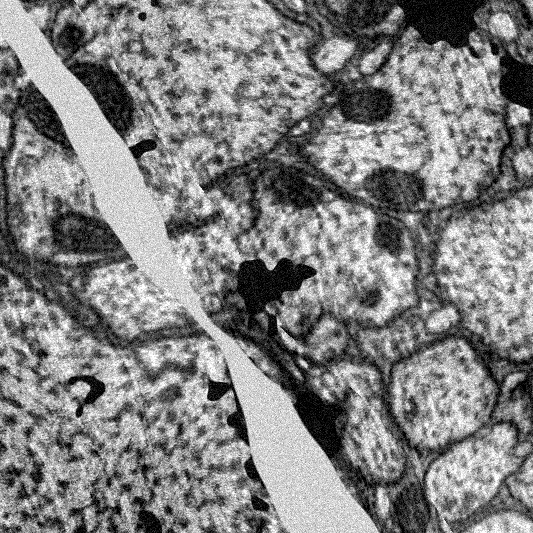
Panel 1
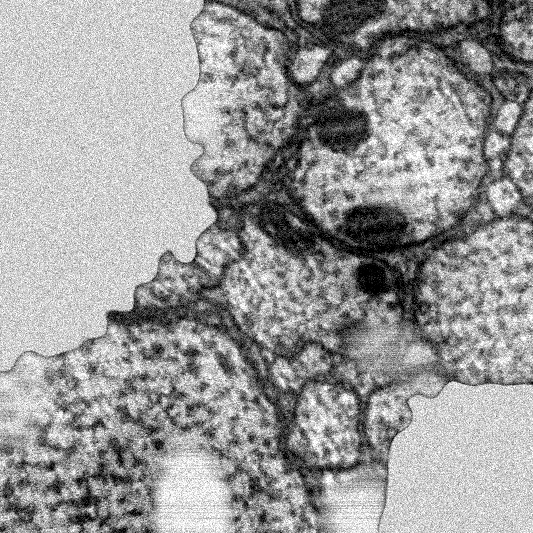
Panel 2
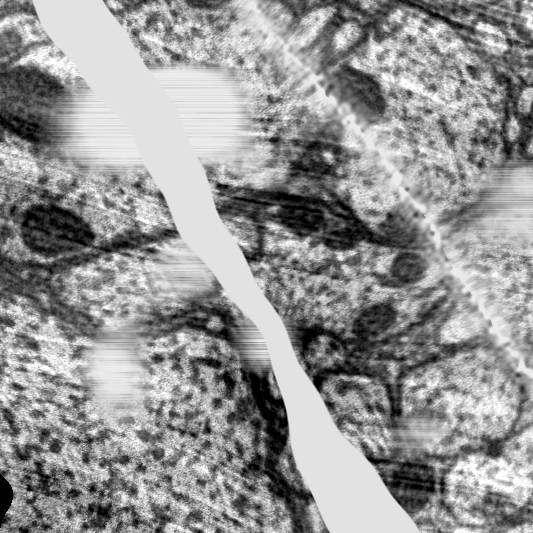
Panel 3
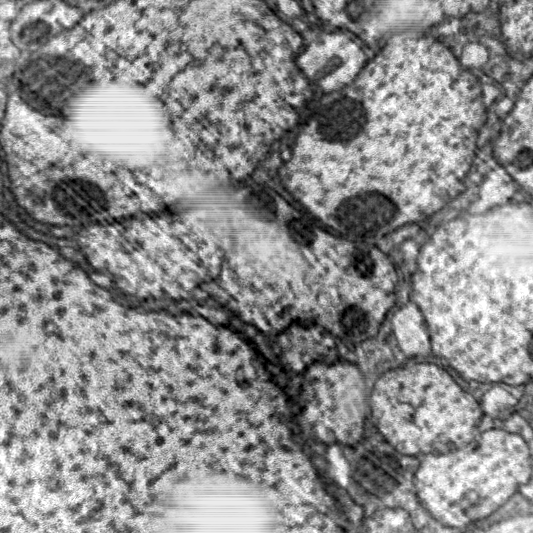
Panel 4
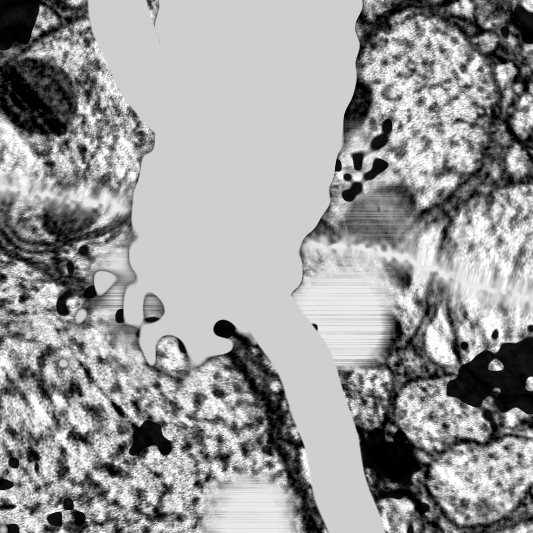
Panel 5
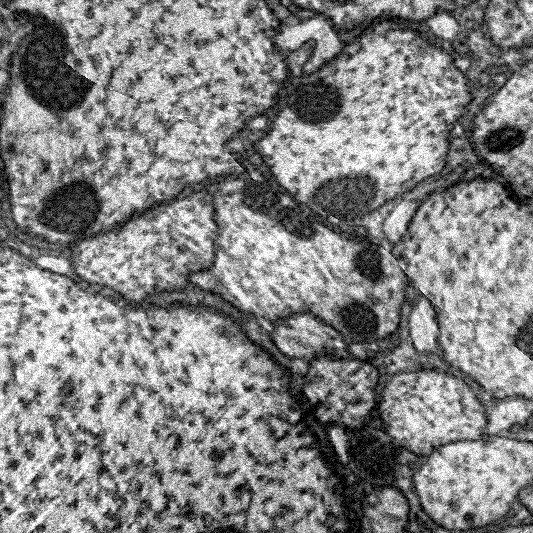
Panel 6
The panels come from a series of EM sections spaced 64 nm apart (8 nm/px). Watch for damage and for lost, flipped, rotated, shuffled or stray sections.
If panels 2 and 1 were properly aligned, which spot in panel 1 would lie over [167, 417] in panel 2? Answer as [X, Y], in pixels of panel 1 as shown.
[157, 437]

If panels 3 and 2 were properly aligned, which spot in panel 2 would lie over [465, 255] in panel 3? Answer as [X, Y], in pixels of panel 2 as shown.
[440, 281]

